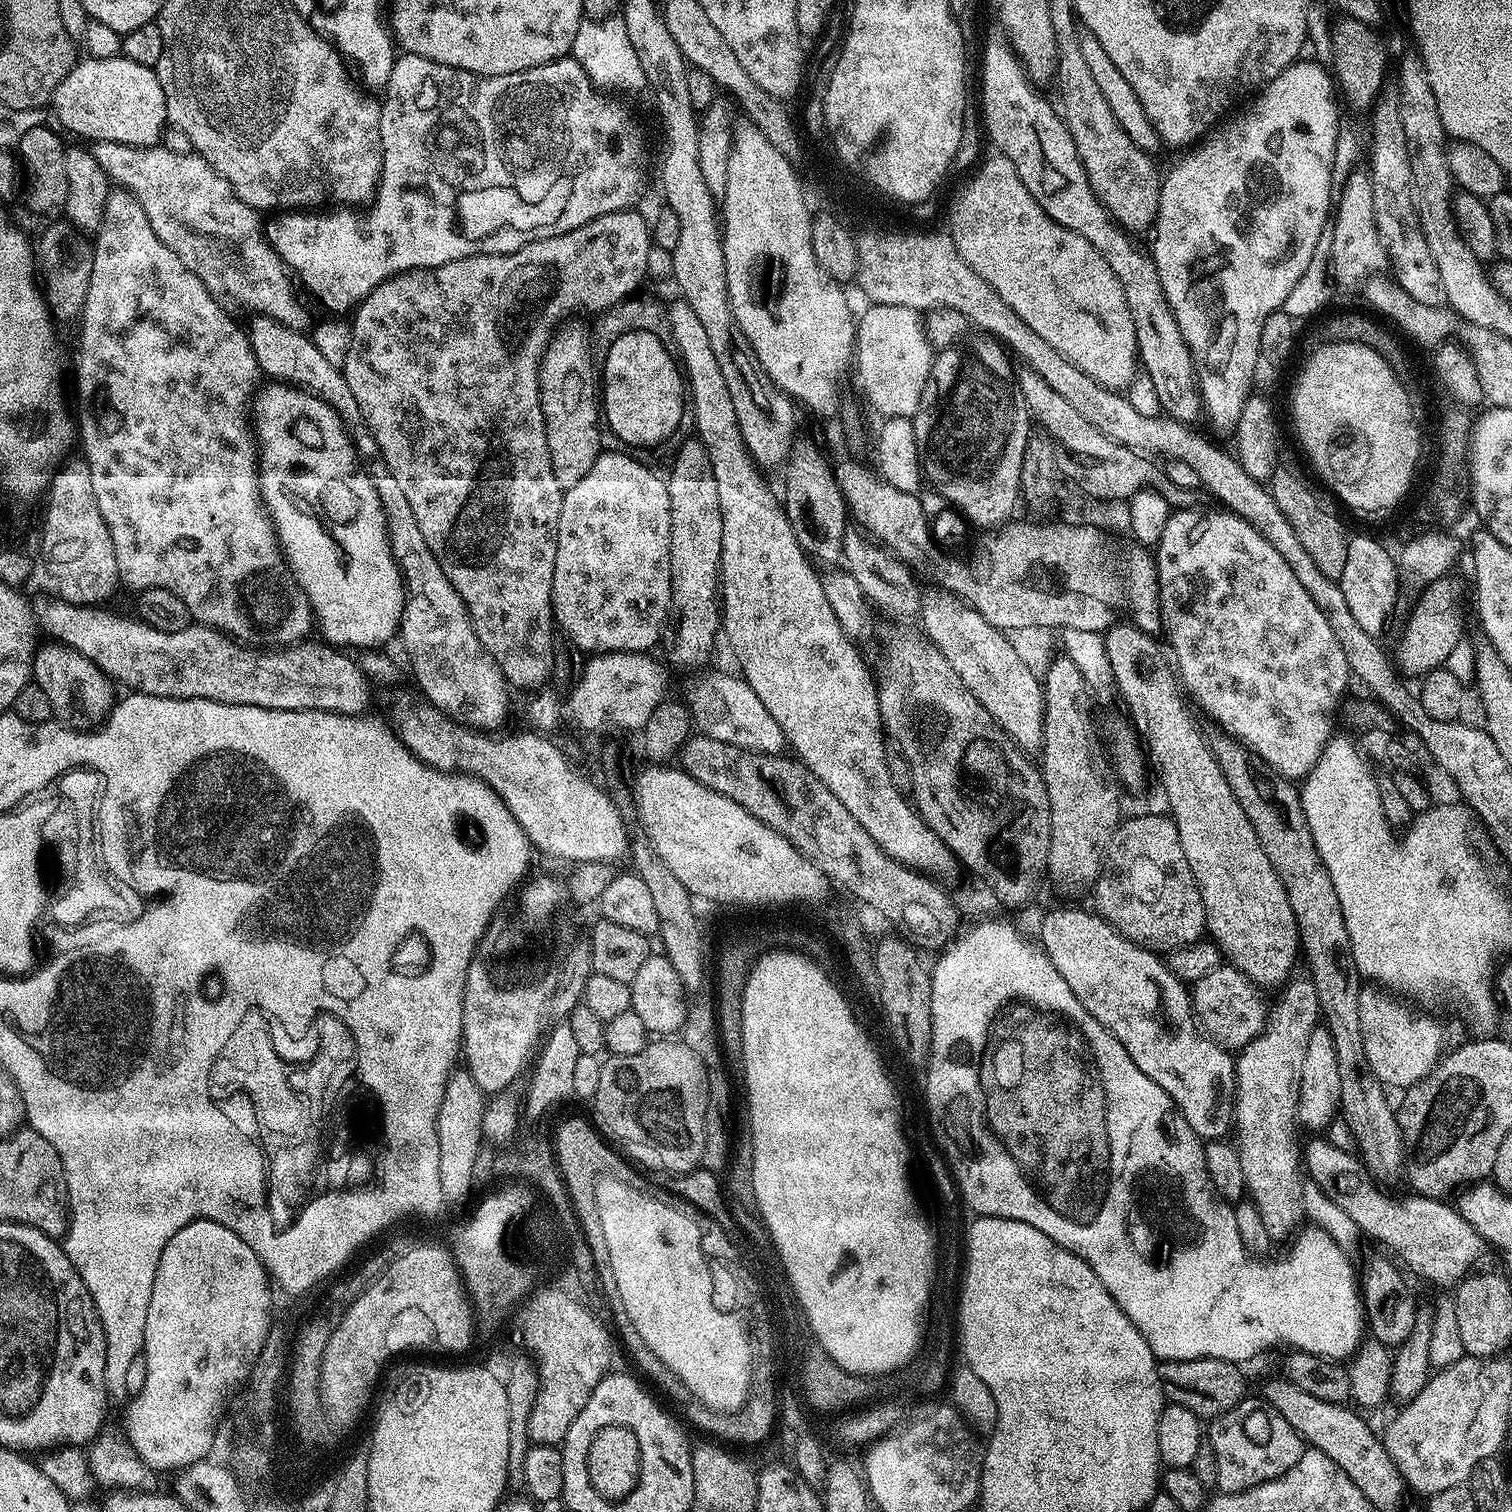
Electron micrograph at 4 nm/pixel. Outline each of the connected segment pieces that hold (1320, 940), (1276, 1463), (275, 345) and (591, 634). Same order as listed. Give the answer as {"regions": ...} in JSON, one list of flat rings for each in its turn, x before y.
{"regions":[[[1221,734,1222,736,1211,737,1210,743,1212,746,1212,756,1218,762,1218,766,1222,770,1222,774,1226,774,1226,782,1230,782,1230,790,1234,790,1234,798,1238,798,1238,806,1242,806,1242,811,1246,813,1246,818,1250,818,1250,826,1254,826,1254,834,1258,834,1258,842,1262,842,1262,850,1266,850,1266,858,1270,858,1270,866,1274,866,1274,870,1278,874,1278,878,1282,878,1282,886,1286,890,1286,898,1290,898,1290,910,1294,910,1294,918,1296,919,1296,925,1300,931,1300,947,1302,949,1303,959,1308,959,1308,972,1314,990,1318,990,1318,1002,1320,1003,1320,1014,1323,1023,1326,1025,1328,1033,1332,1035,1332,1041,1334,1042,1334,1050,1338,1054,1338,1074,1342,1074,1342,1094,1340,1095,1340,1112,1342,1118,1348,1122,1349,1128,1352,1130,1353,1136,1356,1138,1357,1144,1360,1146,1358,1149,1358,1155,1364,1164,1368,1167,1368,1171,1372,1173,1373,1177,1381,1178,1387,1172,1399,1173,1404,1167,1404,1143,1402,1142,1402,1136,1400,1134,1400,1127,1396,1121,1394,1115,1393,1105,1388,1105,1388,1096,1386,1093,1385,1085,1380,1083,1380,1079,1372,1073,1368,1068,1366,1062,1366,1056,1364,1054,1364,1047,1362,1046,1362,1022,1358,1022,1358,998,1360,997,1360,990,1362,987,1362,977,1360,971,1356,968,1354,962,1354,954,1352,953,1352,943,1350,942,1350,934,1346,930,1346,922,1344,921,1344,915,1342,914,1342,906,1338,902,1338,894,1334,890,1334,882,1330,882,1330,874,1328,868,1322,862,1322,858,1318,854,1318,850,1314,846,1314,838,1310,834,1310,828,1306,822,1306,816,1300,806,1300,793,1297,785,1280,776,1278,773,1273,772,1271,768,1265,766,1259,759,1254,758,1253,753,1249,752,1244,747,1241,741,1233,738,1228,734]],[[1263,1406,1264,1408,1252,1408,1240,1420,1240,1425,1232,1432,1232,1412,1224,1412,1221,1416,1207,1425,1206,1435,1212,1443,1214,1458,1217,1459,1217,1476,1214,1484,1220,1492,1245,1492,1248,1488,1258,1486,1262,1482,1276,1480,1298,1458,1302,1458,1306,1447,1305,1441,1278,1414,1275,1408]],[[257,317,253,319,252,325,247,325,248,341,252,347,252,353,256,359,256,367,261,373,266,372,268,377,278,382,287,382,296,386,309,390,315,395,331,405,341,420,351,422,351,420,359,421,361,419,360,407,358,402,354,402,354,394,350,394,350,386,346,386,346,378,341,369,330,366,330,362,326,362,326,358,322,358,322,353,318,350,318,346,314,346,314,342,303,331,287,328,284,324,277,323,268,317]],[[601,451,599,458,590,466,590,474,574,486,567,488,562,502,562,514,558,514,558,534,556,535,556,557,554,558,554,578,552,579,552,615,555,623,568,634,569,638,585,654,605,652,642,652,652,650,660,640,664,619,670,616,672,608,672,579,670,578,670,518,668,517,668,485,665,477,655,476,644,464,639,464,632,456,620,452]]]}

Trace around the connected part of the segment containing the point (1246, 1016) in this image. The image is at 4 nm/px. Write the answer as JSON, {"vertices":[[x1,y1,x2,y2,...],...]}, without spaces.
{"vertices":[[1219,966,1210,970,1191,985,1190,995,1195,1019,1221,1048,1245,1048,1266,1023,1265,1009,1260,1009,1261,993,1244,973,1231,966]]}

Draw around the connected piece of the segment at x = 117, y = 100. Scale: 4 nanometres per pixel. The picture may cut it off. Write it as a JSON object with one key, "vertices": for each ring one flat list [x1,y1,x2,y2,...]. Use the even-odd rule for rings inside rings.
{"vertices":[[123,54,114,58,87,58,77,59,76,65,60,82,52,92,50,112,56,115,55,123,65,133,73,132,81,136,84,142,118,142,119,144,133,144,139,148,151,148,159,145,162,133,168,124,168,111,166,110,166,98,162,86,156,77,155,68,138,66,138,62,130,62]]}

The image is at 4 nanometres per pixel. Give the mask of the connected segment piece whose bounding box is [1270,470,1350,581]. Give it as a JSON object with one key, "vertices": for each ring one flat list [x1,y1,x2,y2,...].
{"vertices":[[1284,470,1277,471,1270,481,1270,491,1274,502,1278,502,1278,510,1286,514,1290,526,1294,526,1294,534,1298,534,1298,542,1306,546,1310,558,1314,558,1318,570,1326,574,1326,578,1339,581,1342,570,1346,570,1346,550,1348,549,1349,533,1344,533,1340,520,1332,512,1327,512,1320,505,1320,500,1296,476]]}

